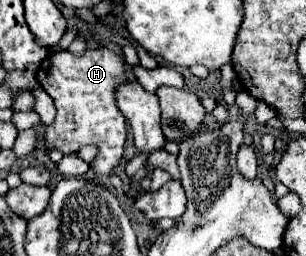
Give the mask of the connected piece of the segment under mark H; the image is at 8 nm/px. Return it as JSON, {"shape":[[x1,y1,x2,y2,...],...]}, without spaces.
{"shape":[[109,48,87,50,83,56,71,52,53,52,37,70,37,78,43,90,55,100,57,118,47,126,47,148,59,148,63,154,79,150,85,144,99,146,99,154,91,168,97,174,111,174,123,156,123,144,127,136,125,116,117,106,117,88,127,82,125,56]]}

